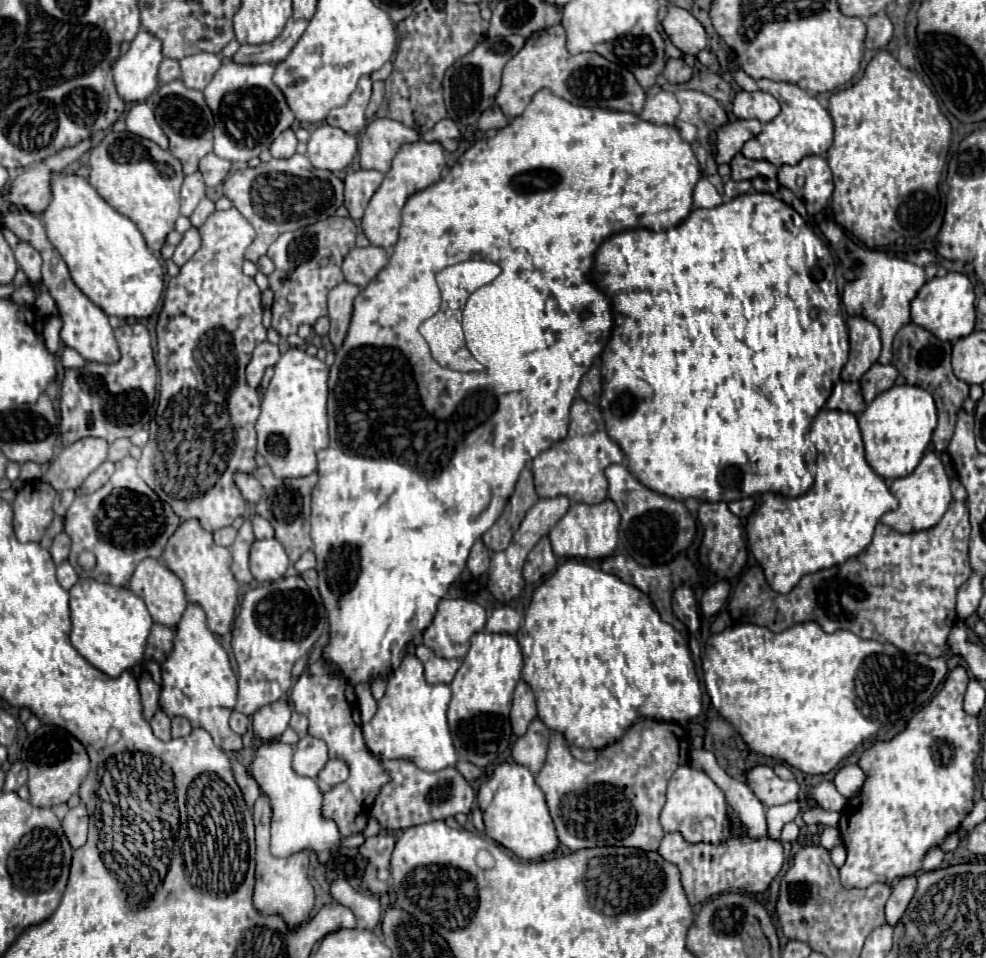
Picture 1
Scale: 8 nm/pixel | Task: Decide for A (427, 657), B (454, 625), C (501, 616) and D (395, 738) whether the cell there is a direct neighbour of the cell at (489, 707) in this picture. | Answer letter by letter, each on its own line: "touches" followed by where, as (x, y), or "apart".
A: touches (456, 672)
B: touches (469, 642)
C: touches (500, 632)
D: touches (448, 723)

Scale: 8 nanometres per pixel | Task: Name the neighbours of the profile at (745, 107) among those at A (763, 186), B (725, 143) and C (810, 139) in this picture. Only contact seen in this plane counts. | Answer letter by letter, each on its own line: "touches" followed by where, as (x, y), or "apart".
A: apart
B: touches (750, 118)
C: touches (772, 96)

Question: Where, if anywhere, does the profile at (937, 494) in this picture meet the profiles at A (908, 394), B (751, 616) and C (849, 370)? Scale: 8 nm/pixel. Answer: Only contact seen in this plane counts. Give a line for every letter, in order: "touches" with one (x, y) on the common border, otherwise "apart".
A: touches (912, 471)
B: touches (924, 529)
C: apart

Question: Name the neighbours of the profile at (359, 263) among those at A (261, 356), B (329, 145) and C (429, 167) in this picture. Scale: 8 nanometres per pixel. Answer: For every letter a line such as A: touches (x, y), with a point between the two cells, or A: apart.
A: apart
B: apart
C: touches (379, 246)

